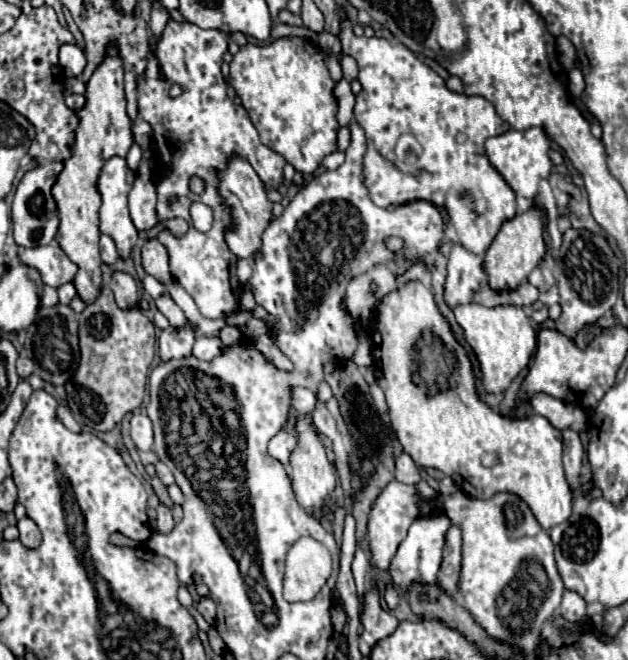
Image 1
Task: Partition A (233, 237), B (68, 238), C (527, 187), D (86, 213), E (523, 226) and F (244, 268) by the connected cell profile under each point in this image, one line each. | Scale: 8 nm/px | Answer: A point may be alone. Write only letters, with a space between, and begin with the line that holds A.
A
B D
C
E
F

